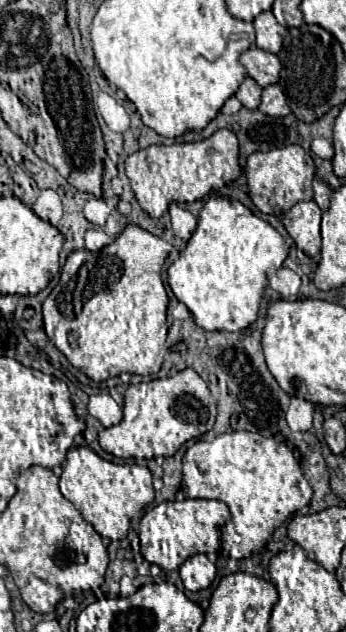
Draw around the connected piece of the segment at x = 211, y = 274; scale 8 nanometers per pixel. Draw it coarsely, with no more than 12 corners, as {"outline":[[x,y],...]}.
{"outline":[[211,196],[167,270],[203,330],[257,320],[283,236]]}

